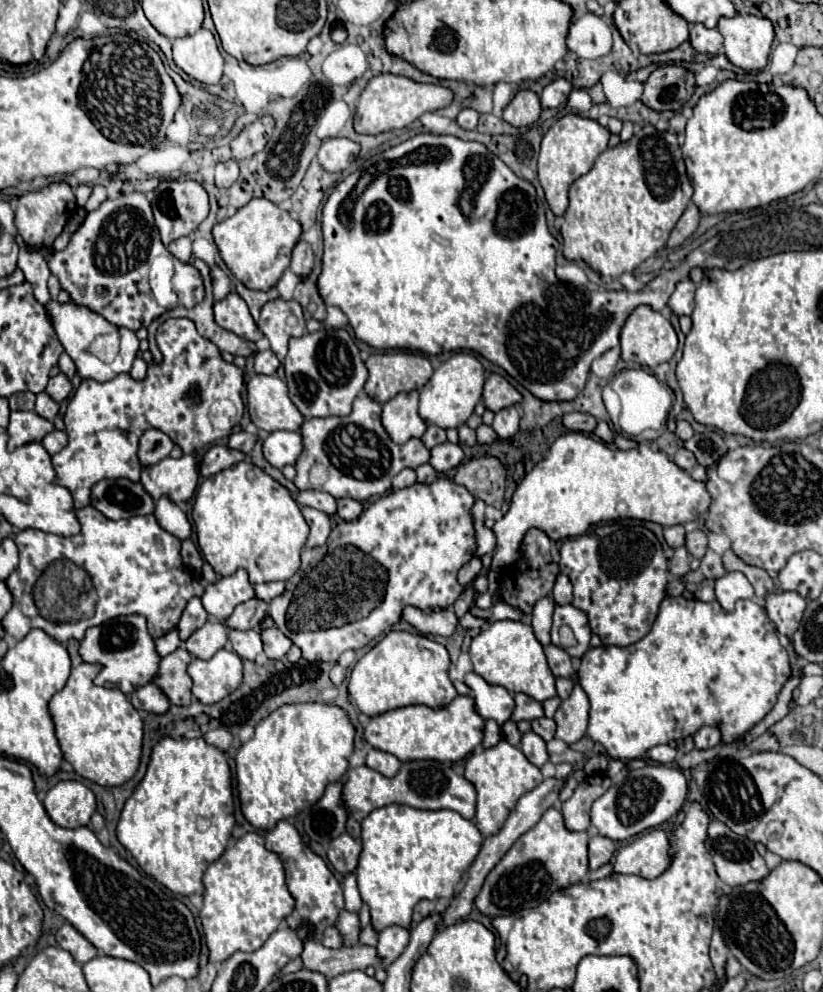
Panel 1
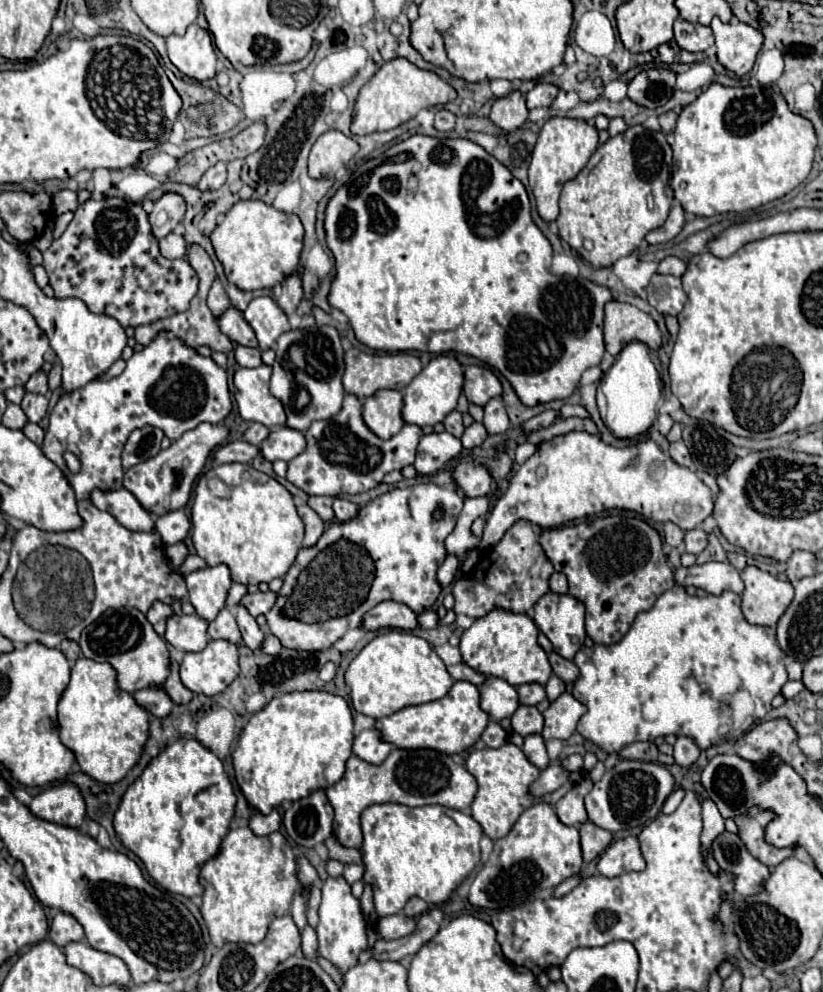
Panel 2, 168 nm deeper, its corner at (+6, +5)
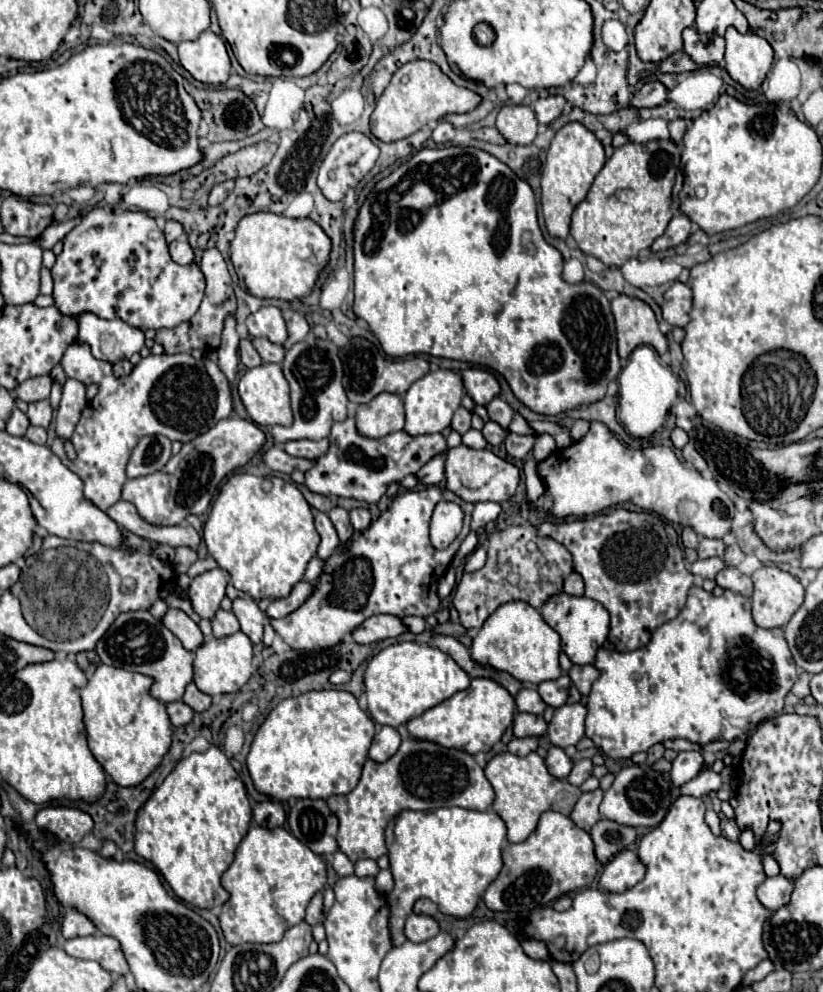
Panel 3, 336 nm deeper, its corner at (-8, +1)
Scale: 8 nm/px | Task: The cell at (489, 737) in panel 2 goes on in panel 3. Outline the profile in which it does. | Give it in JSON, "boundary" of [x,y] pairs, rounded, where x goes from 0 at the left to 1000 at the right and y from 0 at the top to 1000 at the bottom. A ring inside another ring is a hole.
{"boundary":[[[623,744],[616,754],[621,760],[628,760],[628,762],[640,762],[643,758],[652,756],[655,752],[655,744]]]}

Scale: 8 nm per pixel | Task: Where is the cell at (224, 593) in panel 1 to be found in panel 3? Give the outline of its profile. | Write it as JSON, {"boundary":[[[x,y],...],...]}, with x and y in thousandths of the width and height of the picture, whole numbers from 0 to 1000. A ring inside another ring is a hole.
{"boundary":[[[261,573],[242,579],[230,591],[230,603],[237,617],[244,623],[259,623],[269,613],[269,605],[273,603],[273,593],[278,589],[278,579],[271,573]]]}

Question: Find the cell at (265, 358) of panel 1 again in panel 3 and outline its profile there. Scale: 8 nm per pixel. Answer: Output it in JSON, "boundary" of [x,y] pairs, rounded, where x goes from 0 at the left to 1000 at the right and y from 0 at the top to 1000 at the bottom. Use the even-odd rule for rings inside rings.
{"boundary":[[[293,341],[293,347],[290,347],[290,363],[293,363],[300,371],[310,371],[310,369],[317,369],[317,367],[320,367],[317,359],[315,359],[312,353],[305,349],[305,343],[303,343],[303,341]]]}

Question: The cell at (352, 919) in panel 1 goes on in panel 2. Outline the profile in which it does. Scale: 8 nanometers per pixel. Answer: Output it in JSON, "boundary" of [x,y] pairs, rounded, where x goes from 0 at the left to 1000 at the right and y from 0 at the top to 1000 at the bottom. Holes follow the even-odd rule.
{"boundary":[[[397,885],[390,893],[392,907],[388,913],[388,931],[383,935],[385,950],[388,950],[388,962],[397,968],[402,968],[412,980],[422,980],[434,972],[434,966],[439,958],[446,956],[446,940],[443,940],[443,923],[439,919],[436,907],[426,901],[426,893],[419,889],[419,885]]]}

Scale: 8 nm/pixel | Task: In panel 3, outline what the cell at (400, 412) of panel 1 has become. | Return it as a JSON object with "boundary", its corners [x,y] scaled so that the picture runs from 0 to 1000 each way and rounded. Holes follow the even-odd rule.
{"boundary":[[[461,397],[448,407],[439,407],[431,415],[434,433],[446,442],[465,442],[492,429],[492,407],[482,397]]]}

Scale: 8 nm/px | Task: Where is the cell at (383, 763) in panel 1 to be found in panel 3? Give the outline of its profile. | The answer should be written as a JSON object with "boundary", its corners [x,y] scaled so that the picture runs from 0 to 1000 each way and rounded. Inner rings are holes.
{"boundary":[[[465,732],[453,744],[453,750],[448,754],[448,764],[456,768],[470,768],[485,756],[485,752],[487,752],[485,738],[475,732]]]}

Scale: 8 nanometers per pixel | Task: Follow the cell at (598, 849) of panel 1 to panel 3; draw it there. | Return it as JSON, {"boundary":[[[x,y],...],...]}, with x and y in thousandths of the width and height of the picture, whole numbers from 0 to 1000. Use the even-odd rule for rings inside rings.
{"boundary":[[[728,827],[718,835],[718,845],[723,849],[723,863],[730,871],[738,871],[750,859],[759,857],[772,849],[772,835],[755,833],[745,827]]]}

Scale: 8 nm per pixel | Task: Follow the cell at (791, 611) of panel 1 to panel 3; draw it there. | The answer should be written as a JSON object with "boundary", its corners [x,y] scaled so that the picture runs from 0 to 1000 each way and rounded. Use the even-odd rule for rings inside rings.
{"boundary":[[[927,571],[915,577],[915,625],[925,633],[951,633],[976,609],[978,593],[959,577],[944,571]]]}

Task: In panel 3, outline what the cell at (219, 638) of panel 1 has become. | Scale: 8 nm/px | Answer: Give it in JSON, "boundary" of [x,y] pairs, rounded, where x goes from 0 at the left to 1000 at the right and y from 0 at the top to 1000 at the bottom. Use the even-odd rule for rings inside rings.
{"boundary":[[[205,613],[205,617],[198,623],[198,629],[222,647],[222,653],[230,657],[239,655],[249,645],[244,633],[222,615]]]}

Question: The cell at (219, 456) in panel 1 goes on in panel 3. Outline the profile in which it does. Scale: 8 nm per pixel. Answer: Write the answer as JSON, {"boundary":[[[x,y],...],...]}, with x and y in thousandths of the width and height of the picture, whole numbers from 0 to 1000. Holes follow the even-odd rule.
{"boundary":[[[332,450],[332,452],[327,452],[327,454],[320,458],[320,468],[322,468],[327,474],[346,476],[346,478],[354,478],[356,474],[373,476],[373,474],[380,470],[378,464],[351,460],[341,450]]]}

